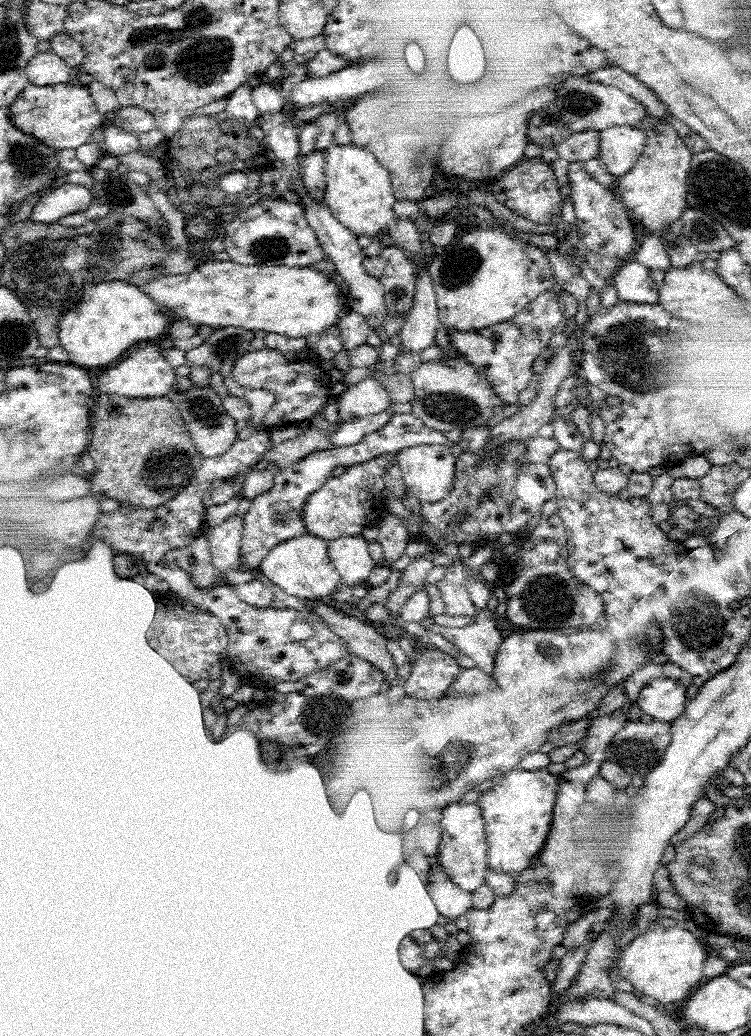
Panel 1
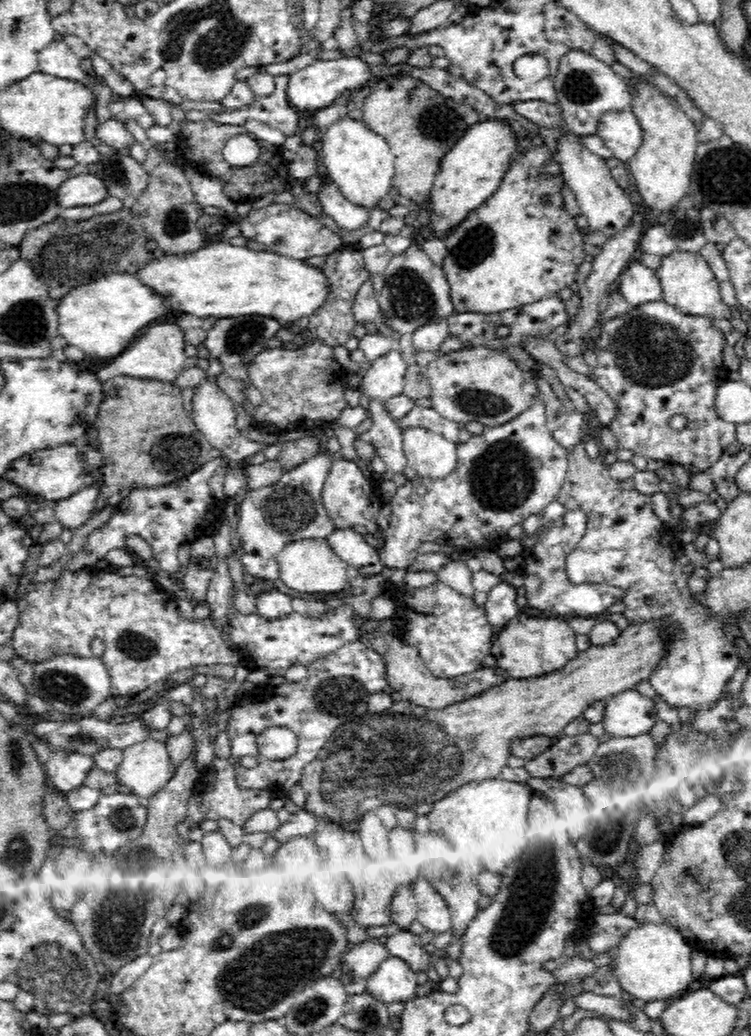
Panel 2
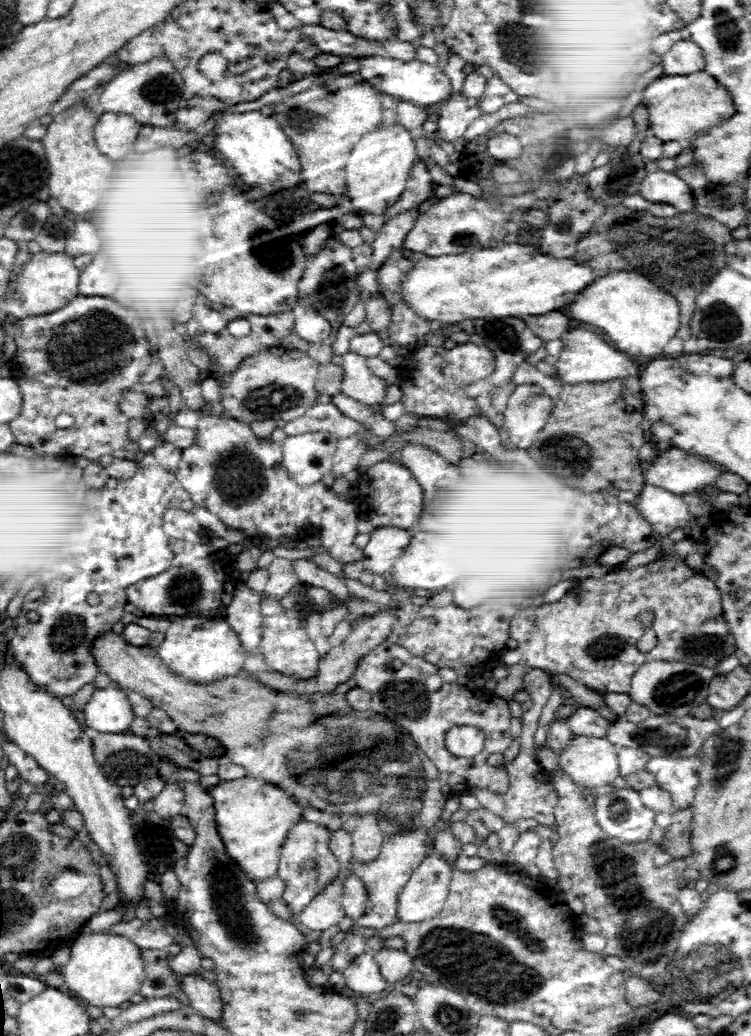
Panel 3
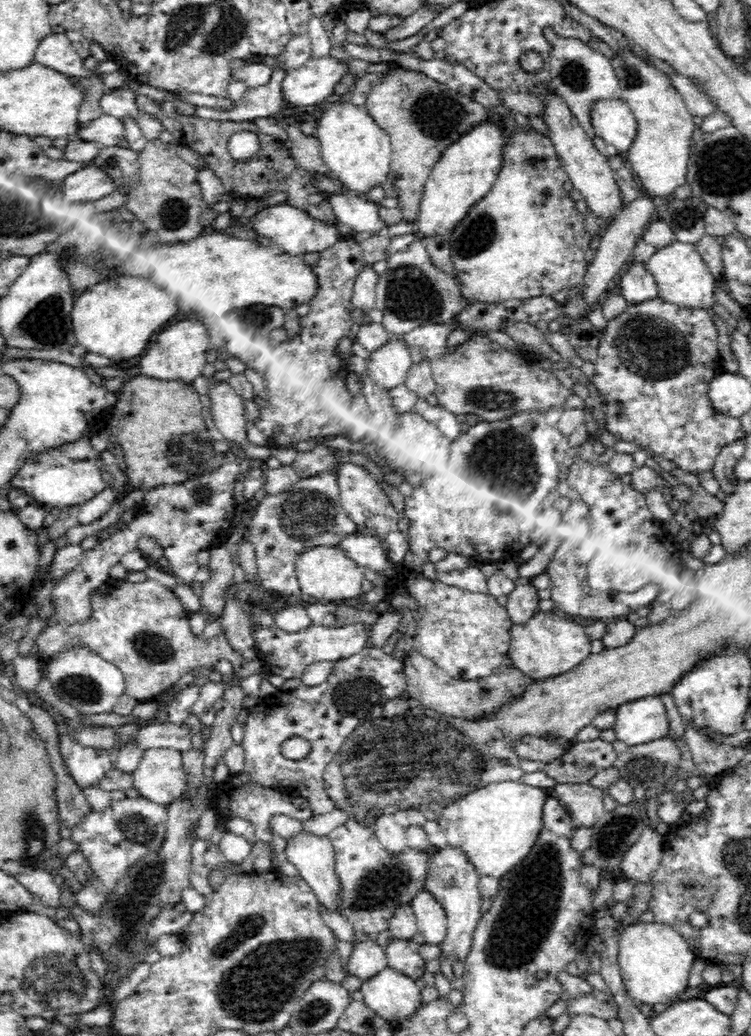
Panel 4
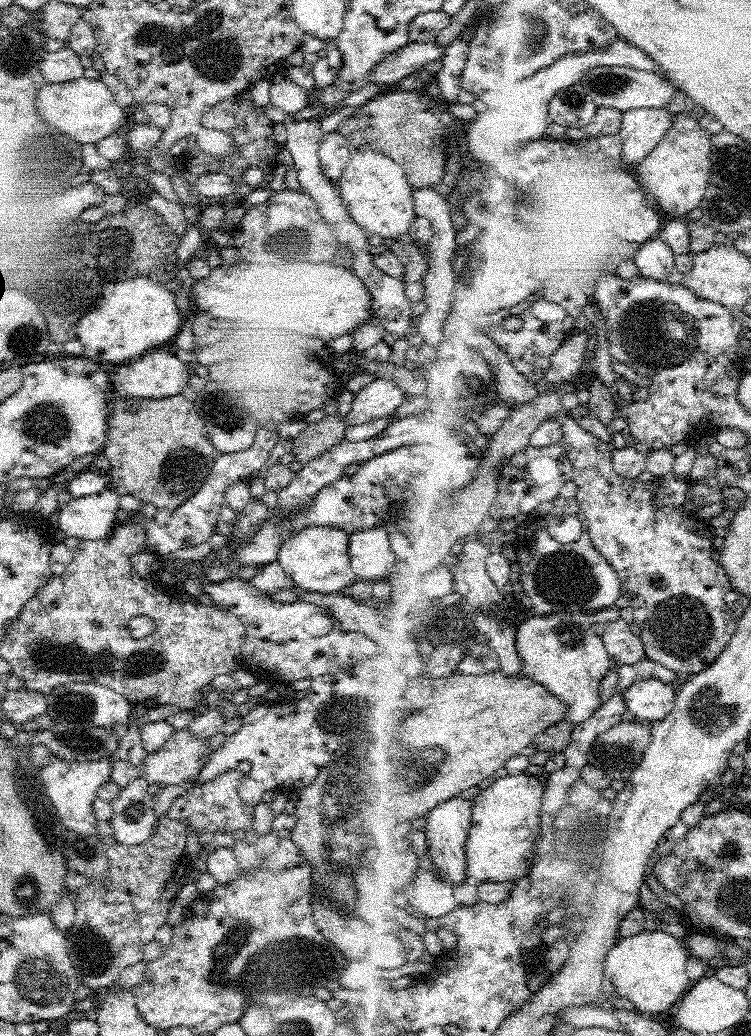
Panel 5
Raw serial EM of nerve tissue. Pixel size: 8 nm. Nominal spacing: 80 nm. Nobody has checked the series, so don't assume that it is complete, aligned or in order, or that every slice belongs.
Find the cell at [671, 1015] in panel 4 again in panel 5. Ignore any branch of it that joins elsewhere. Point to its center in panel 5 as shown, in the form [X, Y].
[712, 1007]

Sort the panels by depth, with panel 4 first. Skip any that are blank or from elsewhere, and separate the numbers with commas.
4, 2, 3, 1, 5

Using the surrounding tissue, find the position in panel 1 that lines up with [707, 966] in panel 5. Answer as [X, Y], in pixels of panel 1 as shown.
[723, 963]

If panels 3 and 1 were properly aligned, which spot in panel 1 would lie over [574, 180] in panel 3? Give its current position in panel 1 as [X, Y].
[159, 191]

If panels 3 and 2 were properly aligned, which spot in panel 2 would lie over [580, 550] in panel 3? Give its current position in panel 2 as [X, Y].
[161, 552]

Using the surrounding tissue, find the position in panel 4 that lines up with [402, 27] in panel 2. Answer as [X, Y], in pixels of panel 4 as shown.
[402, 20]

